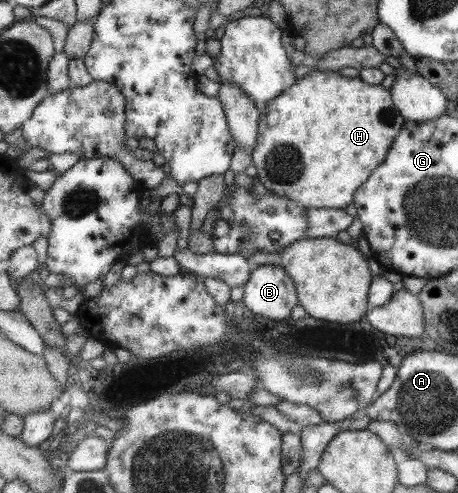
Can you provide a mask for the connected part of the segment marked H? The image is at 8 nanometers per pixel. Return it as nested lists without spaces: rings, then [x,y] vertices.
[[[334,71],[305,74],[295,85],[258,107],[257,136],[250,150],[257,180],[271,193],[299,203],[305,209],[344,209],[353,201],[359,186],[381,164],[404,124],[389,100],[389,93],[381,85],[349,79]]]

